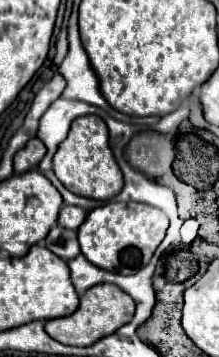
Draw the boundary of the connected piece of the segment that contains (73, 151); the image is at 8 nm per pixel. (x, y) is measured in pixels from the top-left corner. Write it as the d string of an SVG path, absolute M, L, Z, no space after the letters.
M80 116L54 154L54 174L72 192L92 200L110 200L122 190L122 172L110 150L108 128L100 116Z

